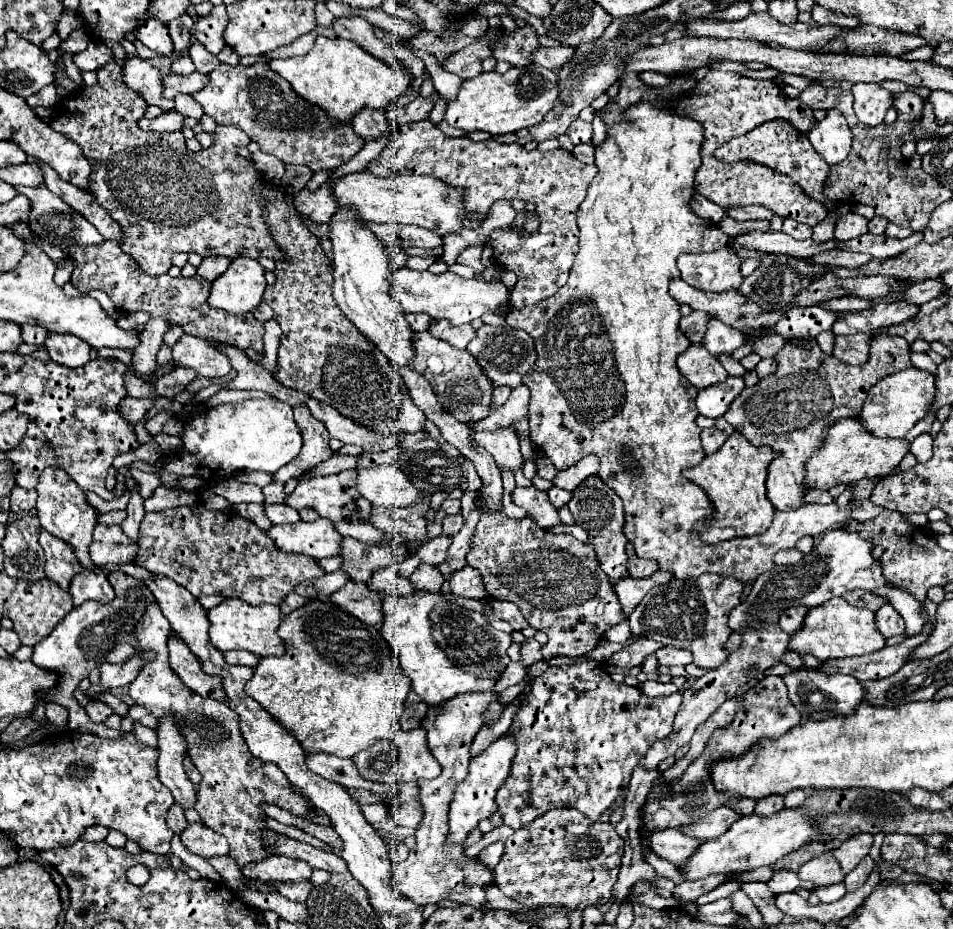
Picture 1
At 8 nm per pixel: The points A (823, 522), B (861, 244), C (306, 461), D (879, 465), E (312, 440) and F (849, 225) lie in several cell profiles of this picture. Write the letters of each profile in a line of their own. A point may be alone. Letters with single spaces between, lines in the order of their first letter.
A
B
C E
D
F

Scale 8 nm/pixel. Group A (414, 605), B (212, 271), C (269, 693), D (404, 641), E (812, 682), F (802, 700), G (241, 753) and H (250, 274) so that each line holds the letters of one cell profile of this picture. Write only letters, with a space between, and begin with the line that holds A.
A D
B
C
E F
G
H

